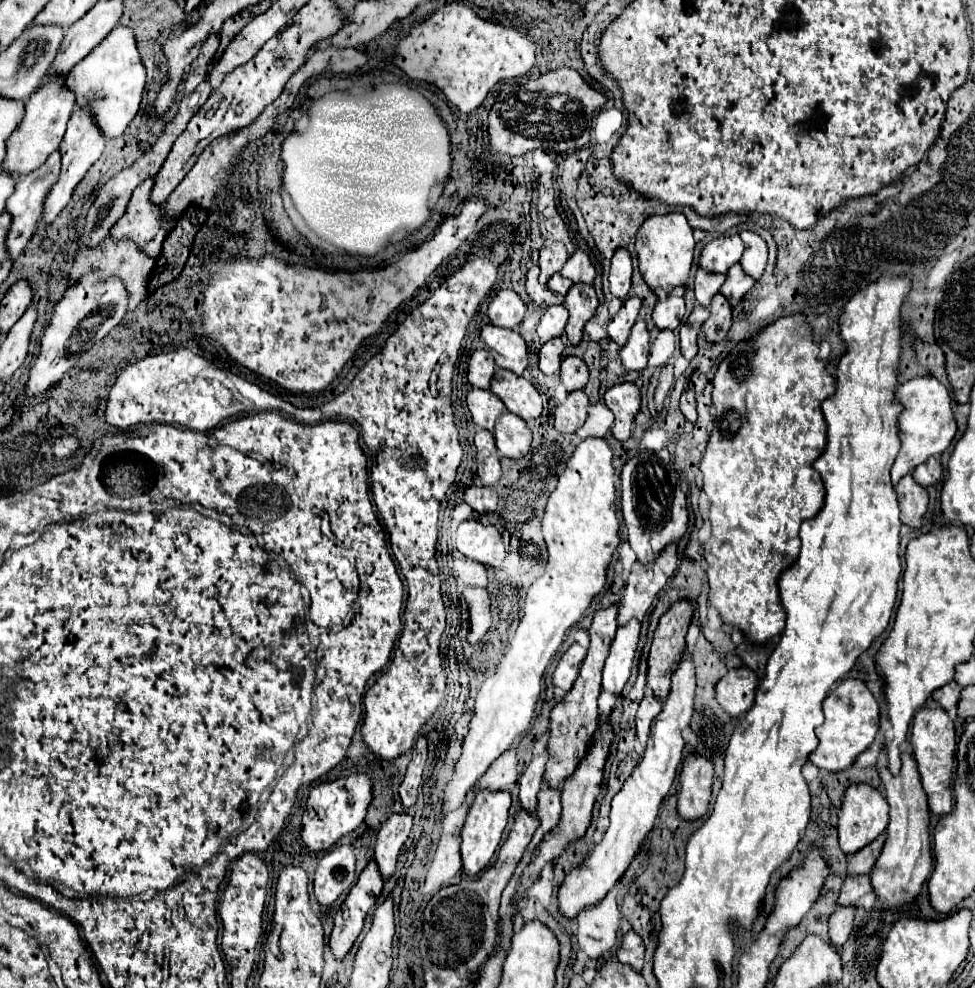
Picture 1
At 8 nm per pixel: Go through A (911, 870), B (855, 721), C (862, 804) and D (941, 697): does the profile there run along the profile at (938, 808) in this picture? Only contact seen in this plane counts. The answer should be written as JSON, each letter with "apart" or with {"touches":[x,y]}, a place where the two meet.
{"A":{"touches":[920,779]},"B":"apart","C":"apart","D":{"touches":[944,709]}}

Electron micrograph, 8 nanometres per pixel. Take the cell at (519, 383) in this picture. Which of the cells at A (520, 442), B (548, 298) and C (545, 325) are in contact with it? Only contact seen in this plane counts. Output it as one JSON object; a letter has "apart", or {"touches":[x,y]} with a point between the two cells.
{"A":{"touches":[516,414]},"B":"apart","C":"apart"}

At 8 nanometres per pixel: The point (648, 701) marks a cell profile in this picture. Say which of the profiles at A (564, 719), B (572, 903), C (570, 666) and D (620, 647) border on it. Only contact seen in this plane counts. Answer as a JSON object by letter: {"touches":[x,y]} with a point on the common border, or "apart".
{"A":"apart","B":{"touches":[653,721]},"C":"apart","D":"apart"}

